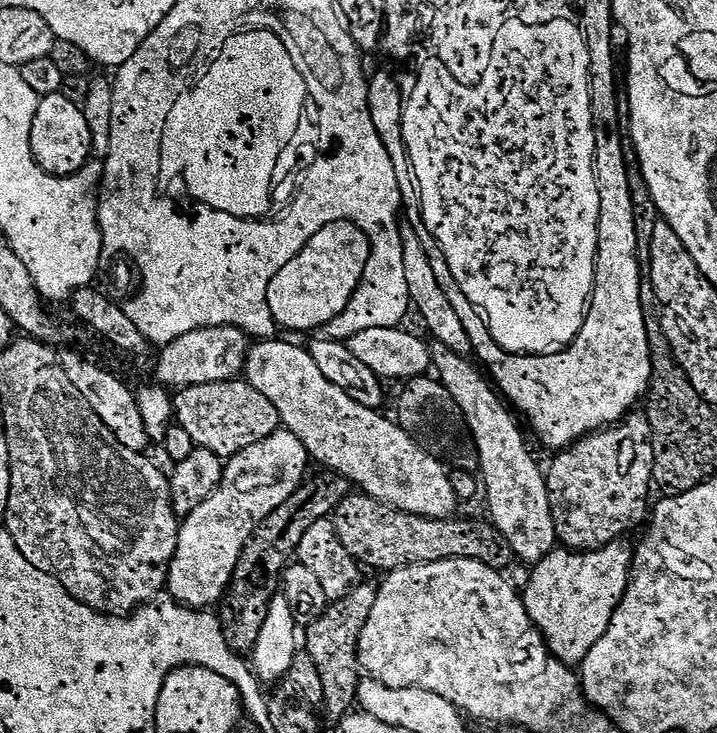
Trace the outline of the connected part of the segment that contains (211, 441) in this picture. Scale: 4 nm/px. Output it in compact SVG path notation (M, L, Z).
M235 378L181 387L174 396L174 420L190 434L193 445L208 448L221 459L228 460L279 429L279 417L270 407L265 396L252 393L245 379Z

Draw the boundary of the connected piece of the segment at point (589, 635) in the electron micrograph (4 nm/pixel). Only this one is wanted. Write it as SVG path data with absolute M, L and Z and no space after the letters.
M608 542L593 551L573 551L564 546L548 553L539 564L531 569L528 589L523 589L522 599L530 618L544 634L551 651L556 652L561 661L569 666L583 665L593 646L603 638L612 625L614 614L626 594L630 573L634 568L634 556L620 544Z

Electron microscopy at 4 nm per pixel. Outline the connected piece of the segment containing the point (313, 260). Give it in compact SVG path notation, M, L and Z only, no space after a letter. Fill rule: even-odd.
M347 220L328 224L318 230L307 246L282 268L270 286L268 305L273 321L296 332L320 328L331 320L332 323L339 321L363 282L373 249L367 232Z

